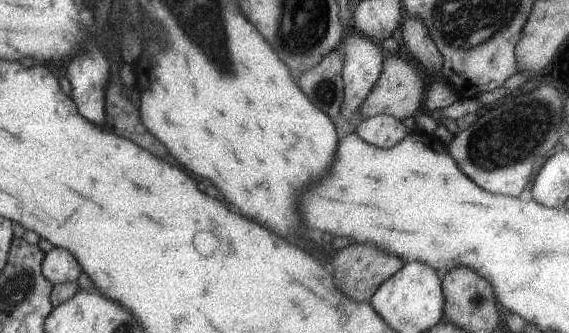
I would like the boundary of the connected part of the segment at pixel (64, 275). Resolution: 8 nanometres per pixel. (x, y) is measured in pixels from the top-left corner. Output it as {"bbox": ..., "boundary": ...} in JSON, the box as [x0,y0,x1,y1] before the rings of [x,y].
{"bbox":[41,247,80,285],"boundary":[[[52,247],[44,255],[41,273],[52,285],[75,282],[78,278],[78,273],[80,273],[80,267],[78,267],[76,259],[70,253],[66,253],[64,249]]]}

